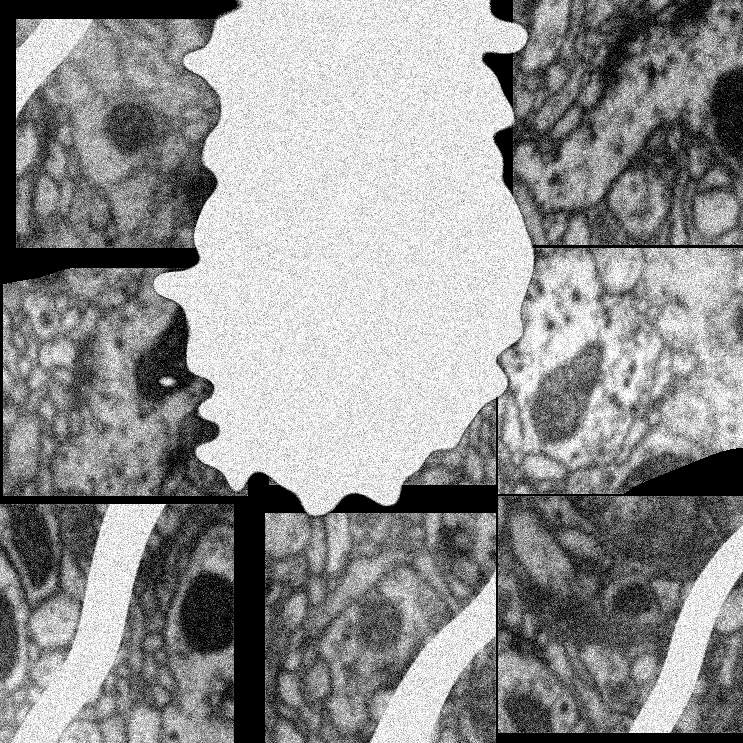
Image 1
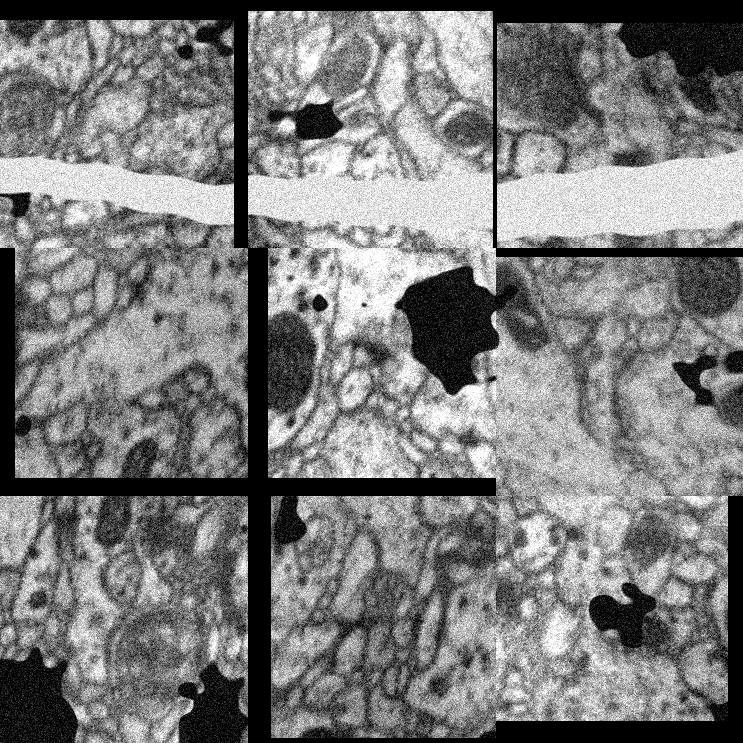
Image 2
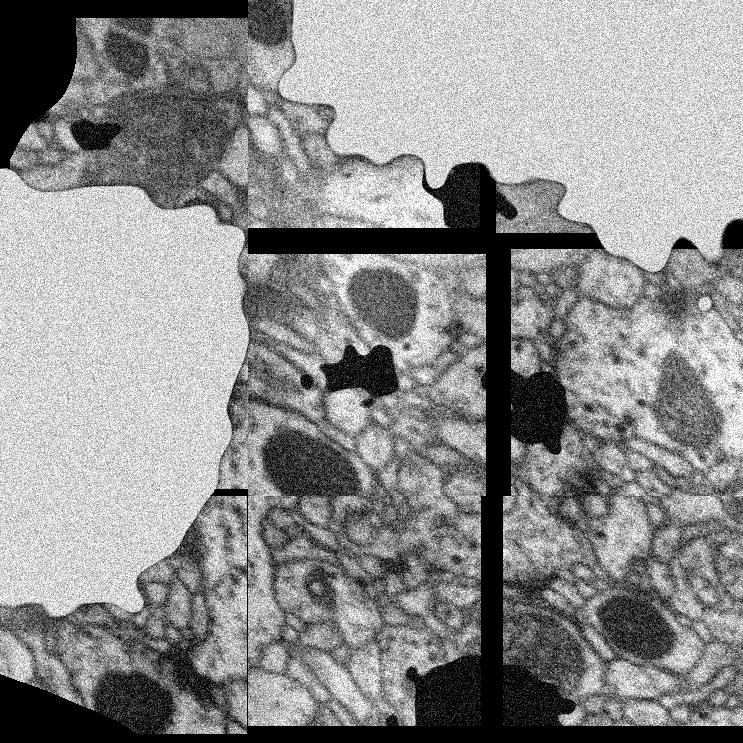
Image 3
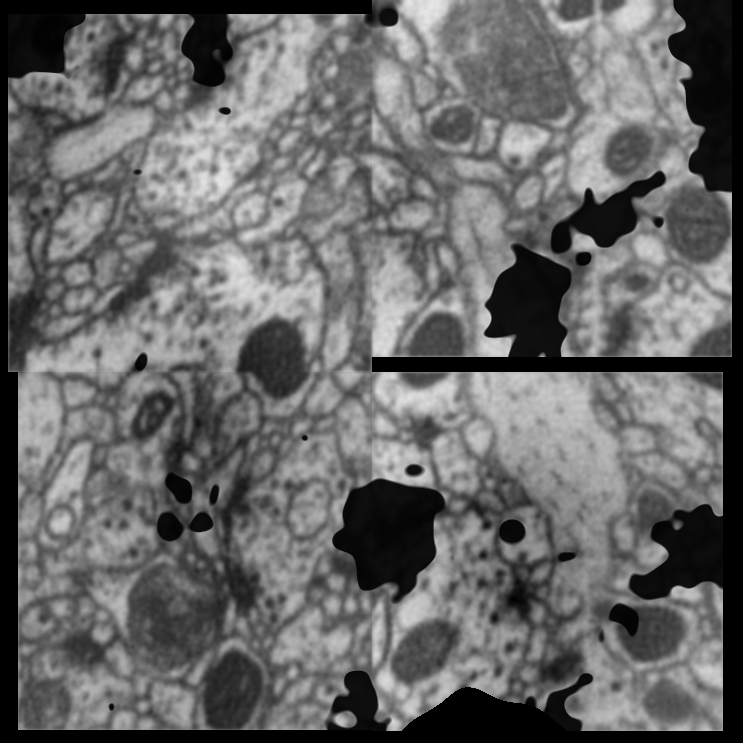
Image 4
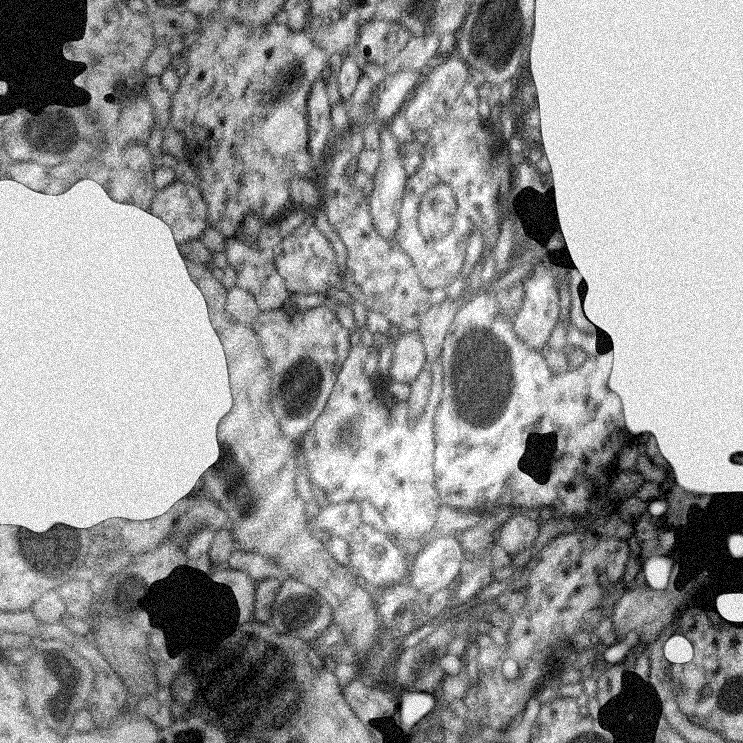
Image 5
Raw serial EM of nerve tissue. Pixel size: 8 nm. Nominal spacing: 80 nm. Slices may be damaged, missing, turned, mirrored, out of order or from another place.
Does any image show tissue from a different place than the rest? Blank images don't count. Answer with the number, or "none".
none

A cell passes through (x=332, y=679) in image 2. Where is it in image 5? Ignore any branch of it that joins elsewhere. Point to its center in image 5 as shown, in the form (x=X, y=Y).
(x=419, y=50)

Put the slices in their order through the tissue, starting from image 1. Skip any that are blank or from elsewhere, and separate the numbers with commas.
1, 3, 4, 5, 2

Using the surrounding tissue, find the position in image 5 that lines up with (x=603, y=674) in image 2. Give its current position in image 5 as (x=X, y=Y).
(x=95, y=85)

